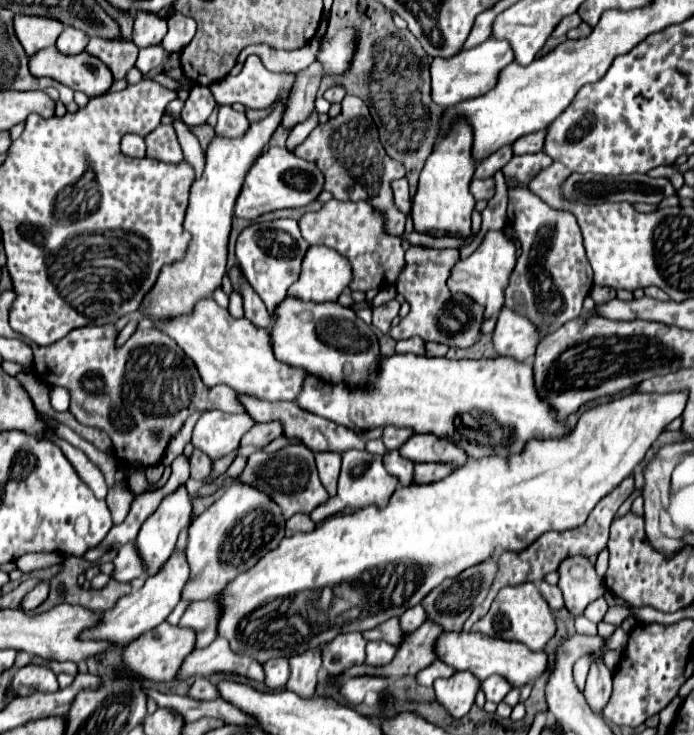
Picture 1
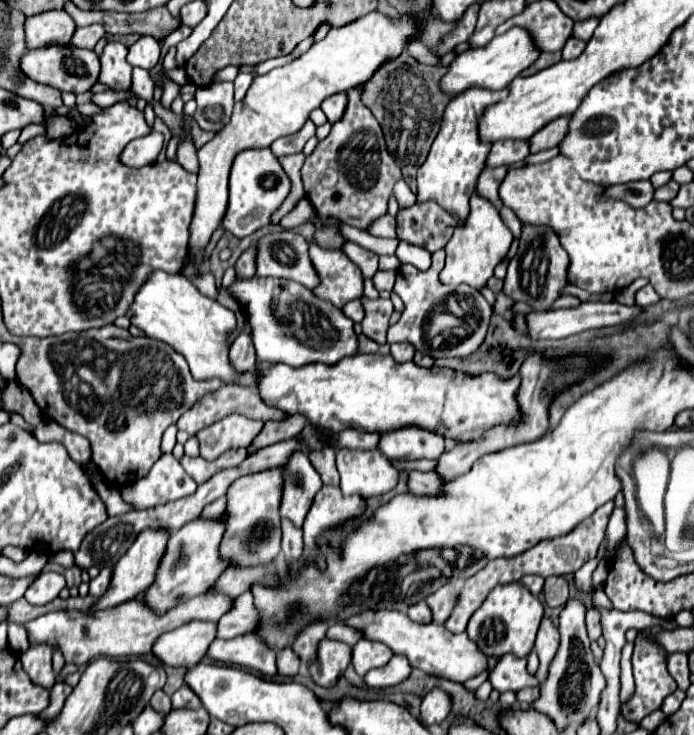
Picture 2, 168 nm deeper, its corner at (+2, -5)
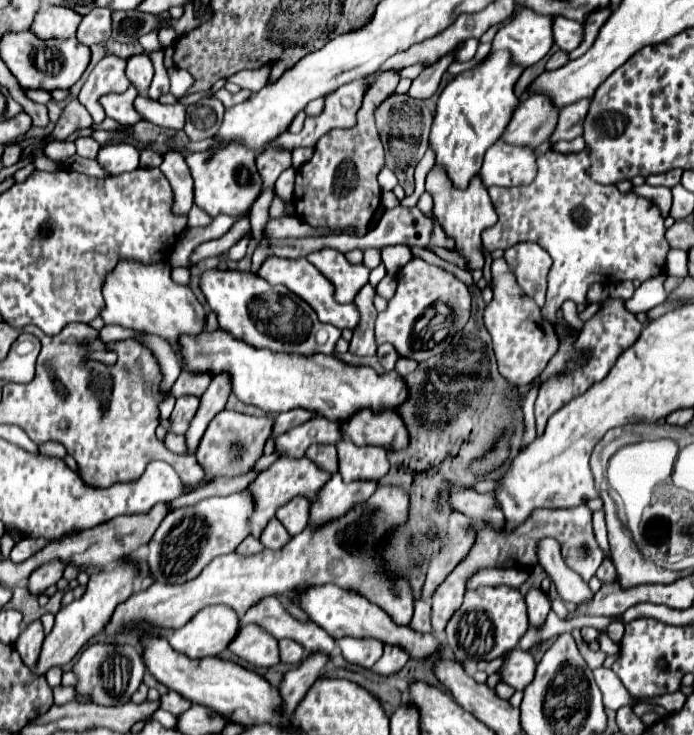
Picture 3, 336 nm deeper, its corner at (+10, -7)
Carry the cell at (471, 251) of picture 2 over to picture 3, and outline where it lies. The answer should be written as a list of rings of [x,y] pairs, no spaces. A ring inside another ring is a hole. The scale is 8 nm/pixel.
[[[432,167],[432,171],[426,177],[426,191],[434,199],[432,213],[436,215],[438,223],[442,225],[448,239],[454,241],[454,251],[466,261],[468,271],[482,269],[484,267],[484,247],[482,247],[482,231],[488,227],[494,227],[498,221],[498,215],[492,207],[492,201],[488,197],[486,187],[482,185],[480,177],[474,177],[468,185],[468,189],[460,191],[454,189],[450,179],[446,177],[446,171],[442,167]]]

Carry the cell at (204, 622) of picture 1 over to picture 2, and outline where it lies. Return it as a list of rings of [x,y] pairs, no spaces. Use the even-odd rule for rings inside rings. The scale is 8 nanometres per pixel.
[[[250,591],[234,599],[234,607],[222,615],[218,623],[218,637],[232,639],[236,635],[246,635],[256,631],[260,625],[260,611],[254,607],[254,597]]]

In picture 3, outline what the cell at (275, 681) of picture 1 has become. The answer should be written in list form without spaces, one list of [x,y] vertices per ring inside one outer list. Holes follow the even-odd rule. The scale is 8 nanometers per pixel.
[[[282,639],[278,643],[278,649],[280,649],[280,661],[282,663],[288,663],[288,665],[296,665],[304,659],[306,651],[302,645],[298,645],[296,641],[290,641],[290,639]]]

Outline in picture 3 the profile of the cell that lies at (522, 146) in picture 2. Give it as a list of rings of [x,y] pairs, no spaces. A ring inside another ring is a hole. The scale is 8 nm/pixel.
[[[544,95],[528,97],[514,111],[500,141],[506,141],[508,145],[538,147],[554,131],[556,119],[558,119],[558,109],[552,107],[548,97]]]

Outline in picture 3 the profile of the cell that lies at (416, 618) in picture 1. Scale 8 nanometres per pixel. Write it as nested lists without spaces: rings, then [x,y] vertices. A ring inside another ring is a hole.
[[[424,599],[414,601],[414,615],[412,615],[410,627],[420,633],[432,631],[432,627],[430,627],[430,601],[424,601]]]

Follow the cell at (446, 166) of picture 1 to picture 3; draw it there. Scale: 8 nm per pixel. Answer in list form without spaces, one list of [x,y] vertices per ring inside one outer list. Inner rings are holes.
[[[498,51],[490,53],[478,67],[456,75],[440,93],[430,131],[430,149],[436,155],[436,165],[446,171],[456,189],[466,189],[470,179],[478,175],[484,153],[498,141],[502,129],[508,125],[518,105],[514,83],[520,73],[522,67],[514,67],[510,55]]]

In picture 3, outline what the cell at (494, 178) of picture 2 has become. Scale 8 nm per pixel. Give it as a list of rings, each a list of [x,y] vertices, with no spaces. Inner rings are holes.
[[[496,141],[484,157],[480,179],[484,187],[528,185],[536,175],[534,165],[536,165],[536,157],[532,149],[512,147],[502,141]]]

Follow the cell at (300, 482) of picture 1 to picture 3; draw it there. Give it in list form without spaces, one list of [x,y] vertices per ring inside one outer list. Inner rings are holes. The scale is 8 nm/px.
[[[298,495],[276,511],[276,519],[294,537],[294,535],[302,533],[302,529],[306,529],[306,525],[308,525],[308,507],[310,507],[310,501],[306,497]]]

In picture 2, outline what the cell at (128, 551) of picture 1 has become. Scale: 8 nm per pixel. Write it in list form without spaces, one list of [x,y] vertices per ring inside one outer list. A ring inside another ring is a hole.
[[[102,569],[100,575],[90,581],[90,591],[88,591],[88,595],[92,595],[92,597],[102,597],[108,585],[110,585],[110,569]]]

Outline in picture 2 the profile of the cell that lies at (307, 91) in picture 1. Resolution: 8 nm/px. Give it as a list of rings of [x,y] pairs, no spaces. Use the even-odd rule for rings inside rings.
[[[306,121],[306,123],[304,123],[304,127],[302,127],[298,133],[276,139],[276,141],[270,145],[270,149],[272,149],[272,153],[274,153],[276,157],[302,153],[302,149],[304,149],[306,141],[308,141],[310,137],[314,137],[314,131],[316,131],[316,125],[314,125],[312,121]]]

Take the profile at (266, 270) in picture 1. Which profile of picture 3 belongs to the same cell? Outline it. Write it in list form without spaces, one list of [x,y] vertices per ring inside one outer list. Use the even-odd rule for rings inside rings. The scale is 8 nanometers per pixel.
[[[268,255],[266,261],[260,265],[258,275],[266,281],[270,281],[270,285],[284,285],[288,287],[292,293],[296,293],[298,297],[302,297],[306,303],[312,305],[312,309],[318,313],[318,319],[322,323],[330,323],[338,329],[354,329],[358,323],[358,309],[354,303],[348,305],[340,305],[334,301],[334,287],[330,285],[330,281],[326,281],[326,277],[322,273],[318,273],[318,269],[314,269],[312,263],[308,263],[304,257],[298,259],[284,259],[284,257],[276,257],[276,255]]]

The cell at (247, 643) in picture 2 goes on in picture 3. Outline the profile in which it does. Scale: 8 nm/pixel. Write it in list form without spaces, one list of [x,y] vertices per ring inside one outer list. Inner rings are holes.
[[[256,625],[240,629],[226,649],[254,667],[272,667],[278,663],[278,641]]]

